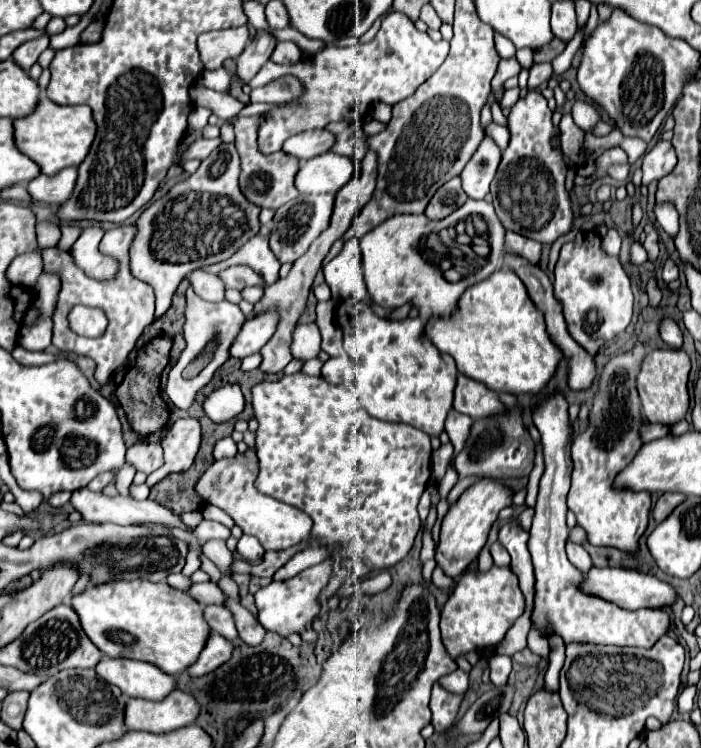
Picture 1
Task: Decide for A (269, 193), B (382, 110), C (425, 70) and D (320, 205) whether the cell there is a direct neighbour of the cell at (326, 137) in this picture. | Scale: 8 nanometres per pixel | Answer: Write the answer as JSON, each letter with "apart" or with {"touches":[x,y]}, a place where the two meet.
{"A":{"touches":[292,154]},"B":"apart","C":{"touches":[300,132]},"D":"apart"}

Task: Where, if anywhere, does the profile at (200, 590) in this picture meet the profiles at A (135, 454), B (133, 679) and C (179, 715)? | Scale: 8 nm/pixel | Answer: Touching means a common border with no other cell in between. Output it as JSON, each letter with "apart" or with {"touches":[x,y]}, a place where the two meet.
{"A":"apart","B":"apart","C":"apart"}

